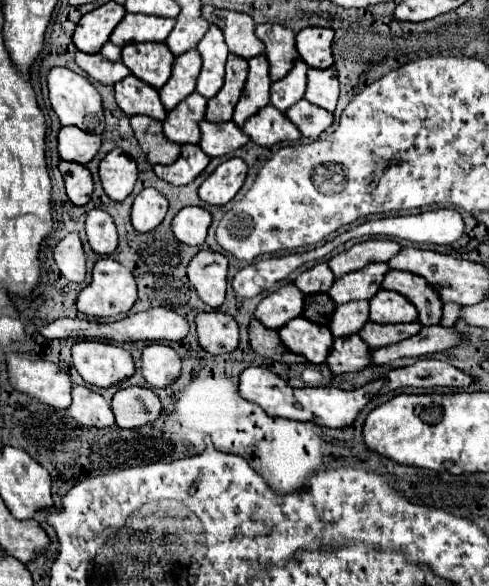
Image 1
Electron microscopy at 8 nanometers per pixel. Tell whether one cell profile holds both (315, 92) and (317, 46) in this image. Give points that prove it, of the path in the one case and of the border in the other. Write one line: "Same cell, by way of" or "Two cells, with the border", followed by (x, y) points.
Two cells, with the border (309, 68), (327, 69), (328, 67), (332, 67), (332, 65), (334, 64)

